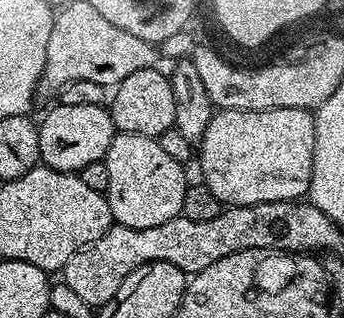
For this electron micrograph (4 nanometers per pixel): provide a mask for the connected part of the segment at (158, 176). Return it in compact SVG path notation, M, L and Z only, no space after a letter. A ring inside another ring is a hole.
M115 133L105 156L108 168L108 188L105 196L114 222L128 228L156 228L168 220L179 217L184 204L188 179L183 163L172 160L158 139L135 134Z

